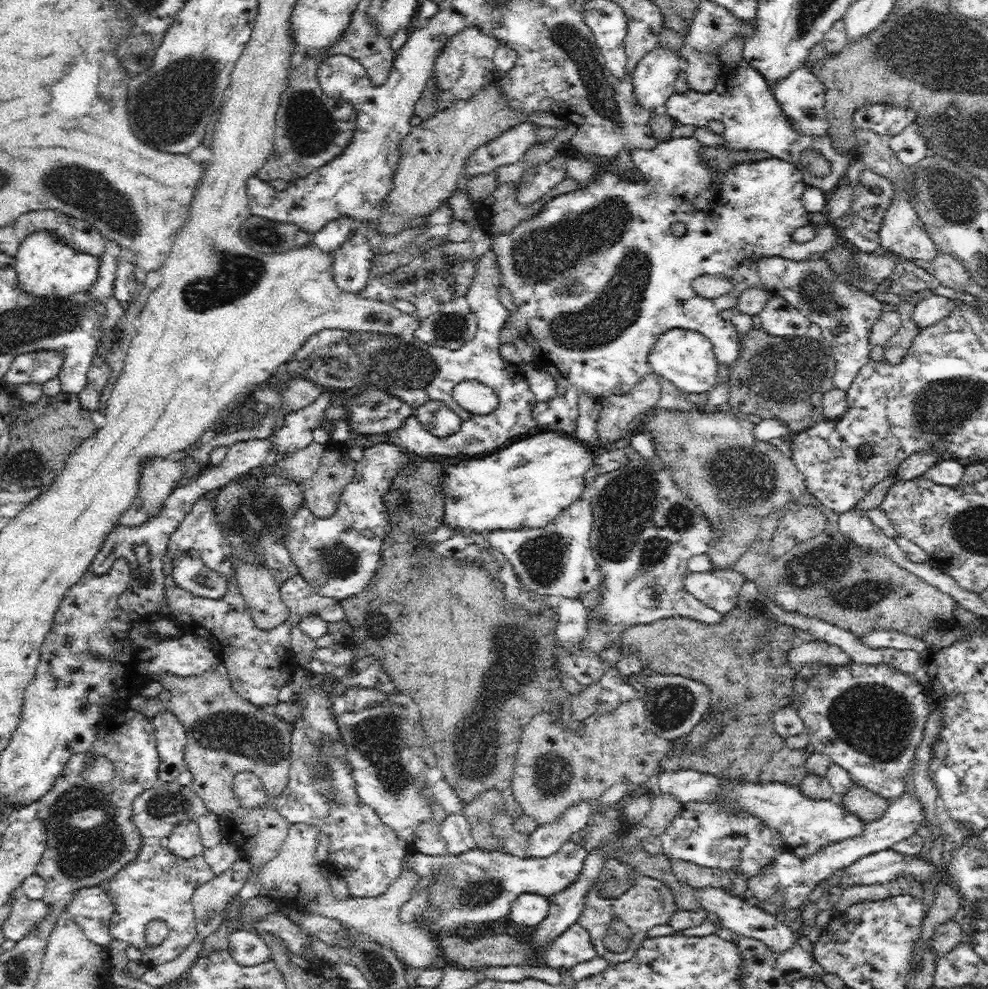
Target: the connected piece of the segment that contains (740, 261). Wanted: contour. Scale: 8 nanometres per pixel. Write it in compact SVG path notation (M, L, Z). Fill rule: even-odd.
M692 136L659 141L652 150L637 150L634 152L636 159L634 163L641 171L641 176L645 178L644 182L624 180L610 167L604 167L594 175L585 187L568 194L556 196L556 198L549 200L540 211L532 214L531 217L521 220L509 233L494 236L491 249L496 255L501 284L512 292L517 308L516 312L509 313L505 327L502 329L500 340L504 344L512 345L516 340L525 340L526 344L532 346L539 366L548 370L557 382L556 396L546 402L538 401L534 412L532 412L532 419L536 421L538 430L560 431L570 437L574 436L579 416L577 408L578 396L587 392L591 396L601 399L610 395L628 394L644 376L653 373L653 368L648 362L648 355L652 352L652 348L655 347L654 343L659 339L659 336L673 328L684 328L702 333L713 344L713 351L719 365L732 366L733 362L736 362L738 356L740 356L739 335L731 320L723 319L720 312L734 308L739 296L747 288L762 287L760 277L756 271L756 261L762 257L776 255L801 261L812 256L822 256L837 243L838 230L835 232L832 246L830 244L797 244L795 240L792 240L792 234L794 234L796 228L812 224L812 214L808 213L802 204L803 192L807 184L804 182L802 172L796 168L794 163L766 158L754 162L740 162L740 164L734 164L732 168L724 170L724 172L715 172L705 163L705 160L701 160L699 157L701 146L701 142ZM674 222L684 222L685 224L686 232L680 237L676 237L670 229ZM702 275L728 277L728 280L732 283L732 290L713 299L700 297L692 289L692 282ZM568 282L569 284L579 282L581 291L579 293L560 293L558 290L564 288Z

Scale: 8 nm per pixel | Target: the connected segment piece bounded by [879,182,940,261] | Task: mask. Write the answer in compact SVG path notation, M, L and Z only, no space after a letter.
M905 184L896 187L897 194L884 216L879 239L886 253L898 259L913 258L926 261L936 258L939 250L924 230L924 223L910 203Z

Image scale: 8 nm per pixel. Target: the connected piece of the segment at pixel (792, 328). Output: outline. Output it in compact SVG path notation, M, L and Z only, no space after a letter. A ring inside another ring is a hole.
M773 294L759 312L762 328L774 336L805 336L811 322L785 298Z

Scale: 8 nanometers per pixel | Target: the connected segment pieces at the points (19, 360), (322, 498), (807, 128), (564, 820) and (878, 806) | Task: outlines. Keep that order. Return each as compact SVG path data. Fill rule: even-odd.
M30 351L18 355L11 363L3 380L10 384L36 382L44 384L58 377L64 364L64 355L60 351Z
M329 441L324 445L322 460L316 474L300 485L305 505L320 518L332 516L338 508L340 496L355 476L356 461L341 443Z
M805 65L774 86L775 97L778 99L785 116L792 121L792 127L800 133L814 136L822 136L827 133L829 127L825 111L825 92L824 84L819 82Z
M580 800L570 805L562 812L562 816L558 816L556 822L539 826L529 836L528 857L544 858L554 854L565 842L571 840L574 831L580 830L587 825L590 820L590 800Z
M852 782L852 787L844 796L836 799L842 802L842 806L846 807L846 810L860 818L863 824L870 824L870 822L882 818L890 803L889 799L869 791L856 782Z

